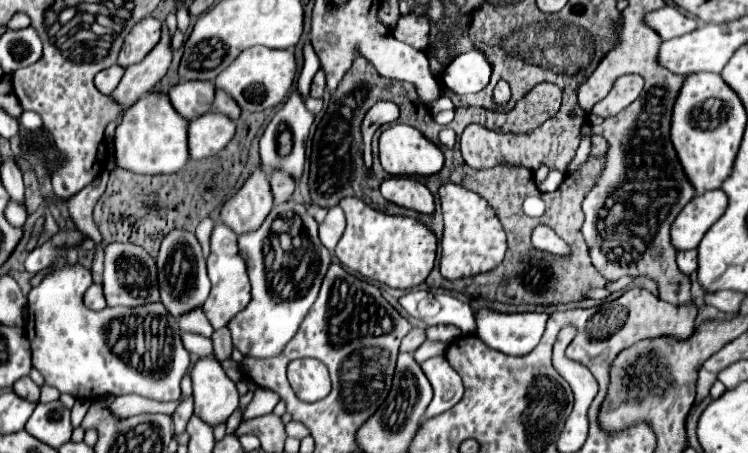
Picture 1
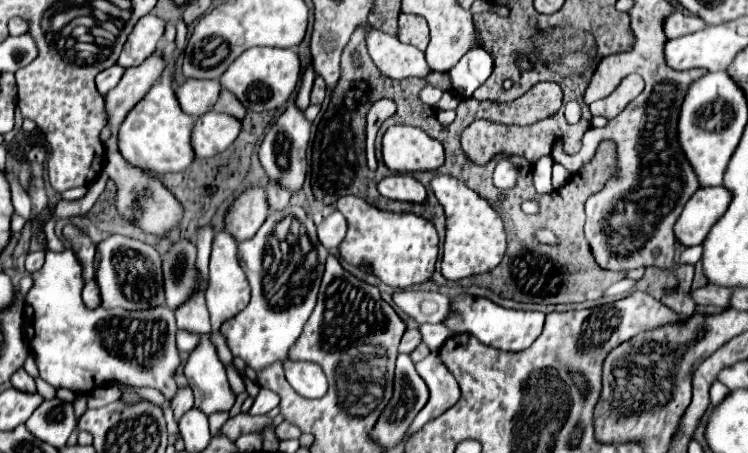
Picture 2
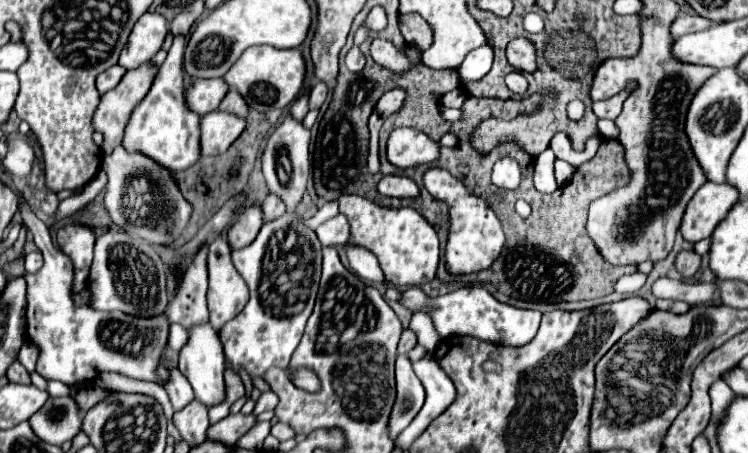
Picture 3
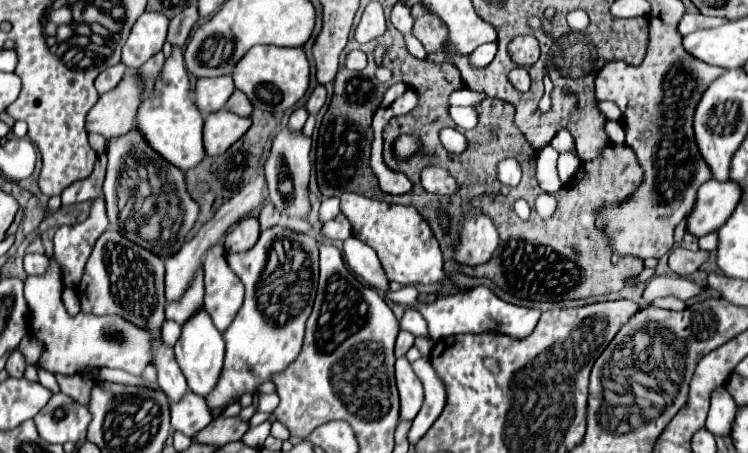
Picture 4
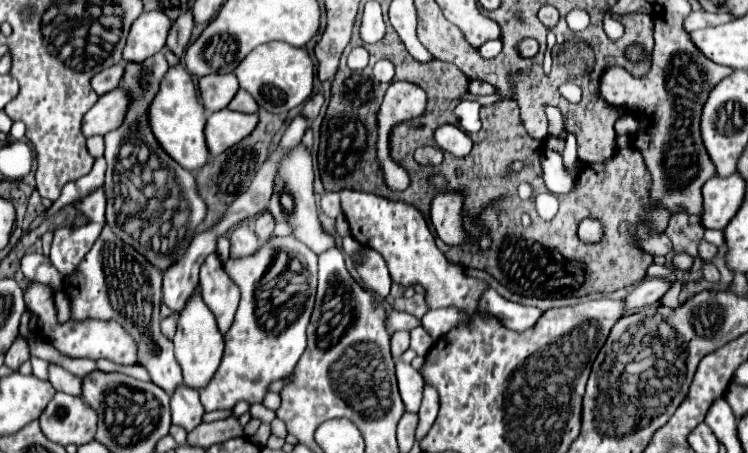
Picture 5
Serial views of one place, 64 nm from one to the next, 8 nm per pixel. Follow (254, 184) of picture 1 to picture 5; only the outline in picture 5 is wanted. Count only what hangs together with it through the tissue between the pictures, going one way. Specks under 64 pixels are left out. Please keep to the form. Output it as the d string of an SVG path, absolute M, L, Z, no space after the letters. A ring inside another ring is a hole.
M240 224L232 234L230 234L230 258L246 258L256 254L260 248L256 234L248 224Z

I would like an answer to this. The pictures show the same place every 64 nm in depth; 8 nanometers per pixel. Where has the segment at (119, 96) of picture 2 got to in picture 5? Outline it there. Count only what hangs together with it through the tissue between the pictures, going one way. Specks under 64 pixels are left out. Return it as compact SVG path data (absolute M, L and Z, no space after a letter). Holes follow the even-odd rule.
M118 88L100 96L82 120L82 134L90 138L96 134L104 136L106 132L114 130L116 124L120 124L124 118L124 108L128 108L128 100L124 100L124 92Z

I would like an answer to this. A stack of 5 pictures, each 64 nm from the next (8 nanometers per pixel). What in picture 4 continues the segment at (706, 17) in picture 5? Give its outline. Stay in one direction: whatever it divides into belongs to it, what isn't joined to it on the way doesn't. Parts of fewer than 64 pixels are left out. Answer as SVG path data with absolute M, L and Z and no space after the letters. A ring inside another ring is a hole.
M698 12L698 14L686 14L686 16L680 20L678 28L680 28L680 34L686 36L686 34L690 34L690 32L694 32L694 30L720 26L720 24L724 24L724 22L728 22L728 20L726 20L726 18L716 18L716 16L704 16L704 14Z

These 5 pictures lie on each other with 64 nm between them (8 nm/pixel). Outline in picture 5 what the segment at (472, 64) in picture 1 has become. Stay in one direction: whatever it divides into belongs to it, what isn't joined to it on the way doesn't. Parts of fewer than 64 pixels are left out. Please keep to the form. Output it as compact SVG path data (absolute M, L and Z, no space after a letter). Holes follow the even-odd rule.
M488 40L486 44L480 46L480 54L482 54L484 58L494 58L494 56L498 56L500 52L502 52L502 40Z

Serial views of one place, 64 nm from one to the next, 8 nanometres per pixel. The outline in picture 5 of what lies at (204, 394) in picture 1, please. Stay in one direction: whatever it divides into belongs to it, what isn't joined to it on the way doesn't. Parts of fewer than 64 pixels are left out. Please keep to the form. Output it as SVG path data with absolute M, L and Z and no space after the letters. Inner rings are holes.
M196 286L192 290L190 298L184 304L184 310L178 316L178 328L176 328L176 336L174 336L174 352L176 352L176 360L184 374L184 384L190 388L202 388L204 384L208 384L208 380L214 376L216 368L220 366L222 352L224 352L224 340L218 330L214 314L202 300L200 286Z

